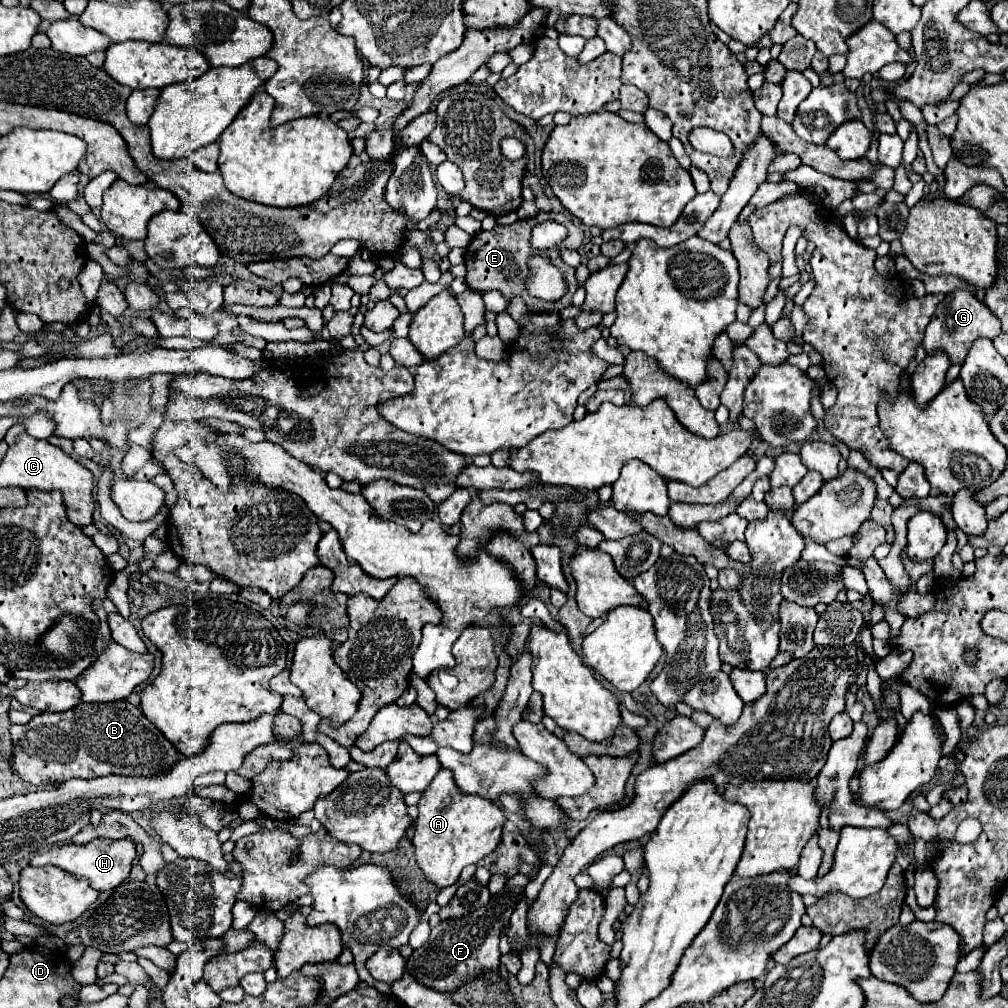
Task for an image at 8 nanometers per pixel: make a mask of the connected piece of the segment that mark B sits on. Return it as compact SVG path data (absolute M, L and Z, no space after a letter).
M128 701L80 703L64 713L40 713L26 725L12 725L14 767L28 783L64 783L72 777L92 779L102 775L146 775L168 773L182 753L154 727L154 723Z

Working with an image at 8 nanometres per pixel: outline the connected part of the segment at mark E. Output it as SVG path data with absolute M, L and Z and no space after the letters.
M540 211L536 217L530 217L530 219L518 219L516 223L512 225L498 225L494 231L480 231L478 235L474 235L472 243L468 245L466 249L466 255L464 259L468 261L468 287L478 291L478 293L488 293L488 291L500 291L508 301L512 301L514 297L522 297L528 305L528 311L530 313L546 313L546 311L560 311L564 307L568 307L572 303L572 295L578 287L578 281L574 277L574 269L568 267L562 257L560 257L560 247L554 247L550 251L546 251L544 255L550 259L550 263L554 263L562 275L564 275L564 281L568 285L568 291L566 295L560 299L560 301L542 301L542 299L536 299L532 295L528 295L528 289L526 289L526 275L528 275L528 259L532 259L532 247L530 247L530 233L532 233L532 227L538 225L540 221L546 221L546 219L556 219L558 223L564 223L568 227L568 237L564 239L564 245L566 249L578 249L582 245L582 239L584 239L584 233L582 229L566 215L562 213L554 213L554 211Z

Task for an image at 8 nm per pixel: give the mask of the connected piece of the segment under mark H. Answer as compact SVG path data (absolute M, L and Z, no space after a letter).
M98 837L86 845L62 845L62 847L54 847L42 855L32 857L30 865L32 867L42 867L42 865L54 865L60 867L62 871L78 877L78 879L86 879L90 883L90 887L94 887L96 891L108 891L118 887L120 883L124 883L128 879L128 873L132 869L132 861L136 857L136 849L134 843L130 839L104 839Z

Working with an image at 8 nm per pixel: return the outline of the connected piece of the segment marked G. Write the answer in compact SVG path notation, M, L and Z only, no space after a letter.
M956 289L944 297L940 307L936 307L936 315L932 317L932 321L926 327L922 345L928 353L942 349L950 355L952 363L962 363L976 337L994 339L996 335L1000 335L1000 319L996 315L992 315L992 311L982 301L978 301L970 291Z

